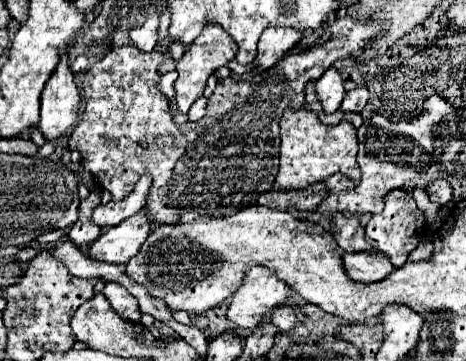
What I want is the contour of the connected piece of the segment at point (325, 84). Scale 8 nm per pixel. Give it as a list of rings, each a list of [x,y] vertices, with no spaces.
[[[330,67],[318,81],[316,81],[316,93],[322,101],[322,107],[326,113],[334,113],[340,109],[340,103],[344,99],[344,81],[340,77],[340,73]]]

